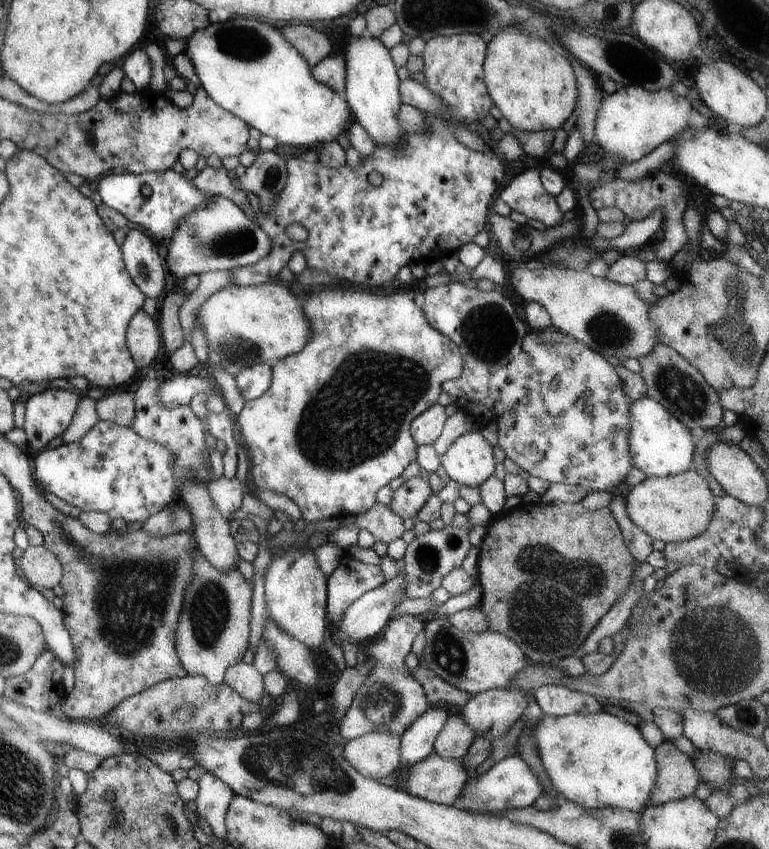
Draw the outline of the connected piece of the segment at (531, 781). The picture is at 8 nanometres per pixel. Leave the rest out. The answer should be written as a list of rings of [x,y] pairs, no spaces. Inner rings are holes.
[[[517,754],[503,757],[478,778],[471,774],[459,790],[461,802],[468,808],[467,812],[481,814],[490,814],[511,808],[527,808],[527,806],[532,806],[532,802],[535,802],[535,798],[541,795],[541,792],[543,792],[543,784]]]

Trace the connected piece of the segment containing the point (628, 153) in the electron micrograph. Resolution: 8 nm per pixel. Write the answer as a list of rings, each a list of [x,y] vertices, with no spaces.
[[[637,85],[620,86],[615,92],[604,95],[593,122],[593,143],[605,153],[617,154],[626,163],[638,161],[656,146],[679,134],[689,126],[691,104],[669,89],[647,91]]]

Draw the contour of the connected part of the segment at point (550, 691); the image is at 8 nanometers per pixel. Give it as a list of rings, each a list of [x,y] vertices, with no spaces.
[[[541,685],[533,691],[533,695],[543,715],[595,714],[602,711],[601,700],[561,685]]]

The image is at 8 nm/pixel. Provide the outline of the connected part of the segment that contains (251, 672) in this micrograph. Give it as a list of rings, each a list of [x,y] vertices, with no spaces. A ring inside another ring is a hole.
[[[239,661],[227,667],[223,684],[234,690],[243,700],[259,705],[263,698],[263,676],[255,670],[253,663]]]

